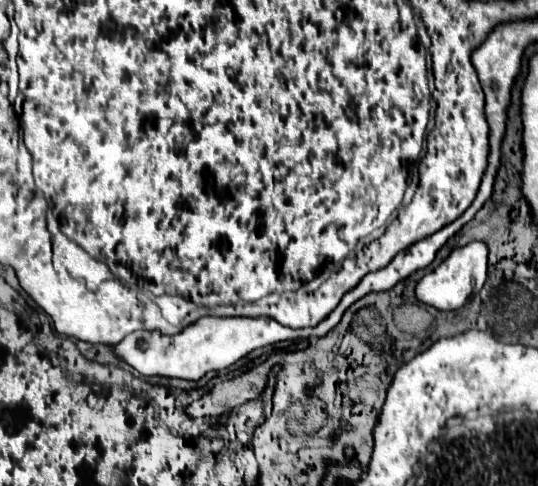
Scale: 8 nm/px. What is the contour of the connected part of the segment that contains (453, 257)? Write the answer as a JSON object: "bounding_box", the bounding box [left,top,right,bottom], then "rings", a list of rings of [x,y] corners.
{"bounding_box":[416,242,488,310],"rings":[[[470,242],[462,248],[454,248],[438,268],[428,272],[416,284],[416,298],[422,304],[432,306],[436,310],[458,310],[468,302],[472,292],[480,292],[480,288],[484,286],[486,264],[488,264],[488,248],[484,242]]]}

